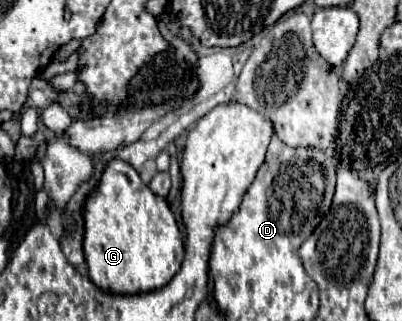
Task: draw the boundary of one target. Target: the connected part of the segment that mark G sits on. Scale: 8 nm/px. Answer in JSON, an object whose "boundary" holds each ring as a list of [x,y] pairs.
{"boundary":[[[117,159],[105,167],[101,185],[87,199],[83,251],[89,277],[101,291],[139,295],[159,289],[161,279],[173,279],[183,263],[185,243],[167,201],[153,195],[129,163]]]}

